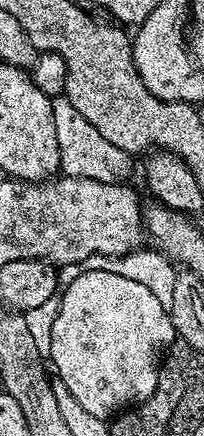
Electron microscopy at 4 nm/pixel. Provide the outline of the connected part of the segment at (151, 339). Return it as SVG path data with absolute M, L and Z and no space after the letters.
M109 270L80 271L62 292L58 297L59 309L55 312L55 321L51 324L54 375L65 382L78 405L98 419L107 420L132 406L144 404L153 390L157 390L161 361L167 349L177 340L169 309L161 306L153 290L141 286L141 282L121 278L121 274L113 274Z

